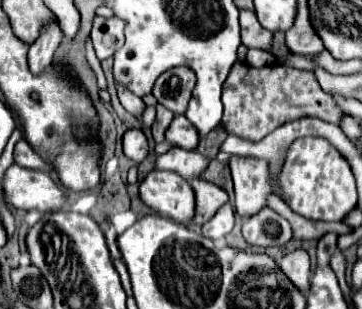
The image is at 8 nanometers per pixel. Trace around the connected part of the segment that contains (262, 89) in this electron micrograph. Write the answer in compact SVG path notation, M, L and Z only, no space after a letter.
M235 63L223 84L222 103L224 113L227 109L229 112L222 116L225 129L249 141L259 141L275 127L301 117L319 117L339 125L339 119L345 115L337 103L327 93L323 93L311 71L295 69L291 65L269 65L253 69L245 63Z

